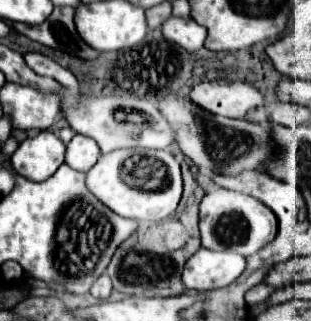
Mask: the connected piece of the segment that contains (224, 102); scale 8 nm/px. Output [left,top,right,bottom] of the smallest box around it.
[189,80,267,118]

